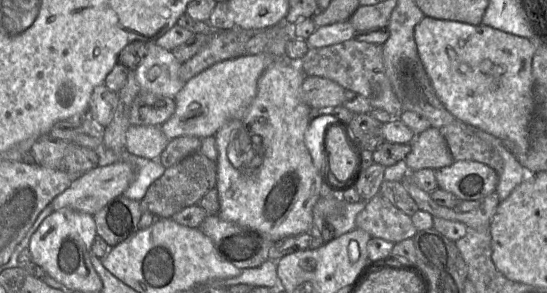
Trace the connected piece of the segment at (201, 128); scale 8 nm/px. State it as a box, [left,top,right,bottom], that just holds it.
[161,53,275,140]

